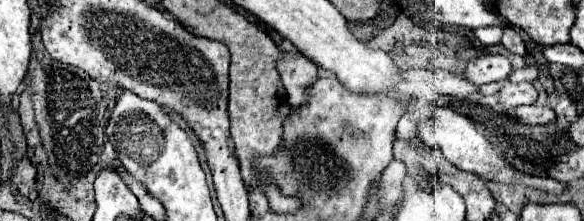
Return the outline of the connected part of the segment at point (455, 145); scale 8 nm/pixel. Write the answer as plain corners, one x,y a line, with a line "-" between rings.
434,105
436,113
432,119
428,121
422,121
420,123
420,131
418,131
418,139
428,145
428,147
440,147
444,151
444,155
448,157
450,163
454,163
456,167
464,169
464,171
470,171
470,173
476,173
478,177
486,179
486,181
502,181
502,183
524,183
528,187
534,187
534,189
540,189
544,193
552,193
552,195
560,195
568,189
566,183
560,183
556,179
550,179
550,177
534,177
534,175
526,175
526,173
520,173
512,167
508,167
494,151
492,151
492,145
488,143
488,139
478,131
478,127
464,115
458,115
454,113
450,107
438,107

